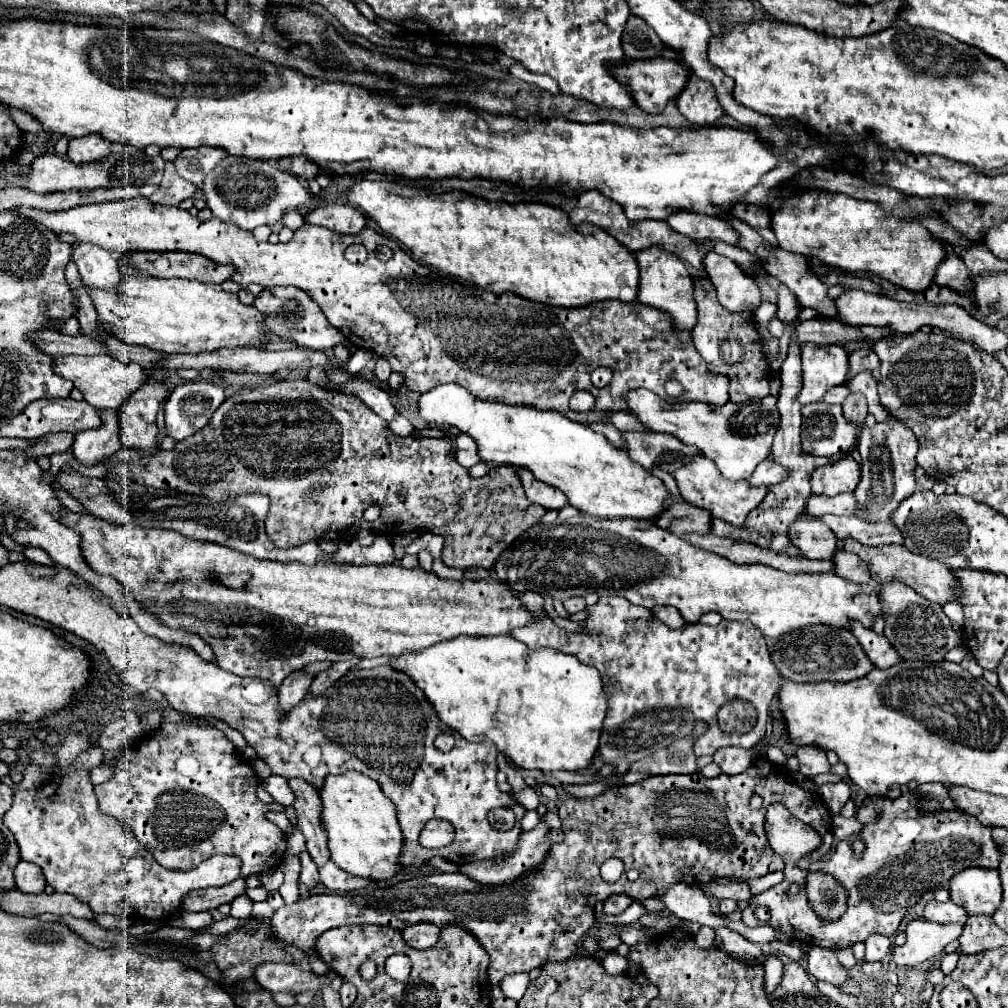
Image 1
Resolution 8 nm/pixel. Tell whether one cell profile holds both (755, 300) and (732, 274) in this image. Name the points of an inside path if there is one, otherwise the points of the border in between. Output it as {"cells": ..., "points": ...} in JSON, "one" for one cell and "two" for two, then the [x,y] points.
{"cells":"one","points":[[737,293]]}

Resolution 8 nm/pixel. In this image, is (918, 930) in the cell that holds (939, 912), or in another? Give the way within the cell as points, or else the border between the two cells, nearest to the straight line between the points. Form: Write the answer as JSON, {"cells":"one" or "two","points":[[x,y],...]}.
{"cells":"two","points":[[924,919],[927,921],[942,924],[960,923],[964,926]]}

